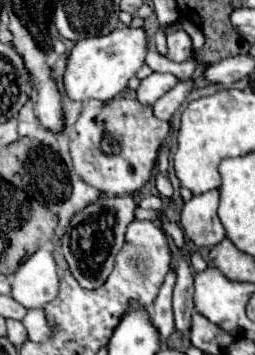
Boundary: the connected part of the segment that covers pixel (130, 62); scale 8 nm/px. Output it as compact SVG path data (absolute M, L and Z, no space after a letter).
M117 28L107 36L79 40L67 56L63 72L63 90L71 100L111 100L127 88L127 80L143 66L147 54L147 36L143 28Z

